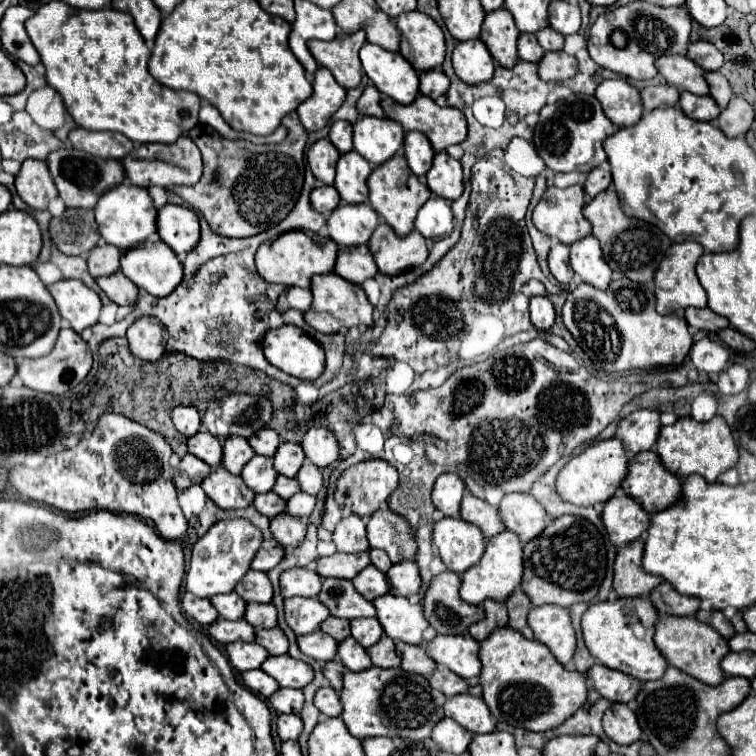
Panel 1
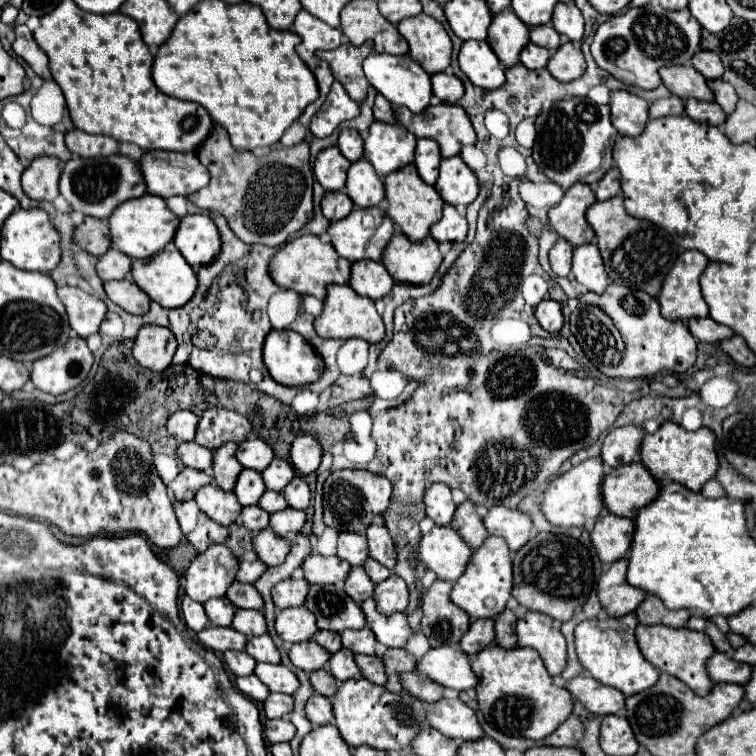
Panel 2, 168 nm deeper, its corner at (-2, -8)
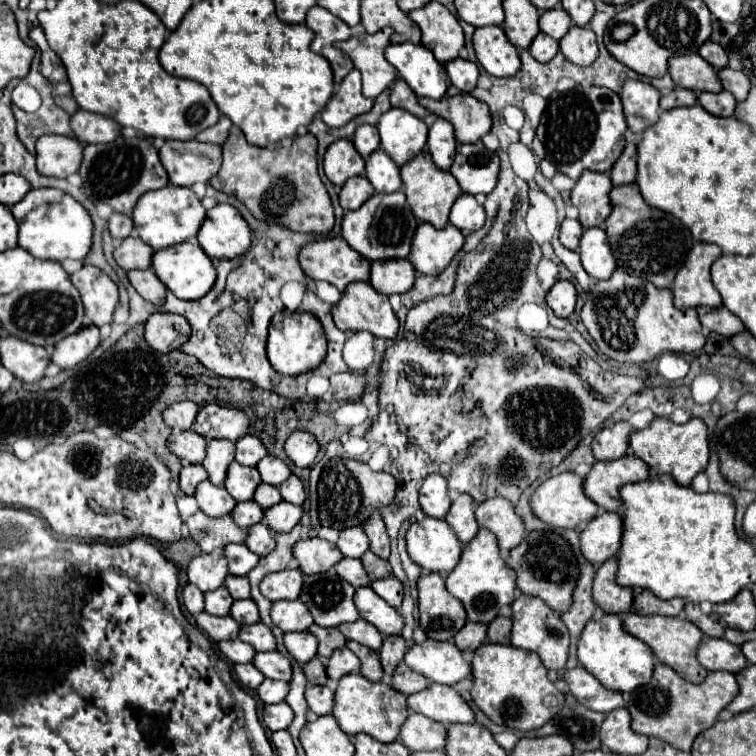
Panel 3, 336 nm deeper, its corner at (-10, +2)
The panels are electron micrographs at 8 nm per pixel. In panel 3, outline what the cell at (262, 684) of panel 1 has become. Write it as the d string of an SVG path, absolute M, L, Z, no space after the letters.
M234 664L234 674L236 674L236 680L250 690L256 690L264 680L262 672L254 668L254 664Z

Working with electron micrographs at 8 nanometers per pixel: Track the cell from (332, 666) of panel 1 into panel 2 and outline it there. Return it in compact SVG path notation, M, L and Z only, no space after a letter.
M316 670L316 672L310 674L310 682L312 682L312 686L314 686L314 690L316 690L318 694L322 694L322 696L326 696L326 698L330 698L330 700L334 698L336 688L338 688L338 682L336 682L336 678L332 678L330 672L326 672L326 670Z

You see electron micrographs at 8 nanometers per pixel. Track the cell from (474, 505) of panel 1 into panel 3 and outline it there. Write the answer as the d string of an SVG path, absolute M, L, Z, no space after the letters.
M460 494L450 506L446 514L446 522L456 532L462 544L472 540L478 532L478 524L474 518L474 500L468 494Z

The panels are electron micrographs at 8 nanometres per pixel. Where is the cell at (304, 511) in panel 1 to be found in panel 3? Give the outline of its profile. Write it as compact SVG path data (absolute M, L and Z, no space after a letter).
M280 502L268 510L264 510L264 522L272 532L290 532L302 516L302 508L288 504L288 502Z

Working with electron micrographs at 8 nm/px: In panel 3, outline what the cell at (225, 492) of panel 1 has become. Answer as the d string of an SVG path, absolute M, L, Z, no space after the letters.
M208 480L198 484L194 498L198 502L198 508L208 516L226 516L236 506L236 500L232 500L232 496L228 496L222 486L214 486Z

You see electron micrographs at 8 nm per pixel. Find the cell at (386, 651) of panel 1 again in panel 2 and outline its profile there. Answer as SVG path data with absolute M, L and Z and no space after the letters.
M356 654L356 664L362 670L362 676L374 684L384 686L384 682L388 682L386 670L384 670L384 660L380 656L364 656L364 654Z

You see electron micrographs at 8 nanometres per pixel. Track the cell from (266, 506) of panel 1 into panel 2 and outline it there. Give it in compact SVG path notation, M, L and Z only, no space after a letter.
M248 506L242 510L242 524L252 532L264 530L268 522L270 522L270 514L266 510L260 510L260 506Z

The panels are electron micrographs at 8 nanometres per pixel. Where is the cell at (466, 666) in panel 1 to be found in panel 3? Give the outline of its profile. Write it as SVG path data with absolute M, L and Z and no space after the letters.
M424 640L422 644L414 644L412 648L408 648L410 652L404 654L404 662L408 668L412 668L414 672L426 676L430 682L438 682L438 684L446 684L452 686L464 678L470 676L470 664L462 658L462 652L450 644L450 642L438 642L438 640Z

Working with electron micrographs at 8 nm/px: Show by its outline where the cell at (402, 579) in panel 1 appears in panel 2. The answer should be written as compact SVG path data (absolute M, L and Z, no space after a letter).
M392 574L384 582L376 584L374 600L378 604L378 612L390 616L394 612L404 612L406 610L408 600L410 600L410 592L408 592L406 582L400 576Z

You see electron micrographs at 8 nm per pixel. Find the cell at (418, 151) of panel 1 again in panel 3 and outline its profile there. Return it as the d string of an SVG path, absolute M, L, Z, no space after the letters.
M436 118L436 122L430 126L428 134L428 148L432 154L432 160L436 162L438 168L448 170L452 166L452 160L456 156L456 138L454 138L454 128L448 124L444 118Z

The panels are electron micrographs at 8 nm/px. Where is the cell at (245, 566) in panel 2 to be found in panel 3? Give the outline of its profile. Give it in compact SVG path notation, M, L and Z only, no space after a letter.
M228 544L224 548L224 556L228 560L228 572L236 576L246 576L260 560L254 552L248 552L244 544Z

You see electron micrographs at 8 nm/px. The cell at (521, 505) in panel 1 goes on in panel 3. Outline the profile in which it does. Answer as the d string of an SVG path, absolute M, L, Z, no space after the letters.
M490 498L480 502L476 506L476 522L480 528L486 528L496 536L502 554L510 552L526 536L524 522L514 512L514 506L504 498Z

